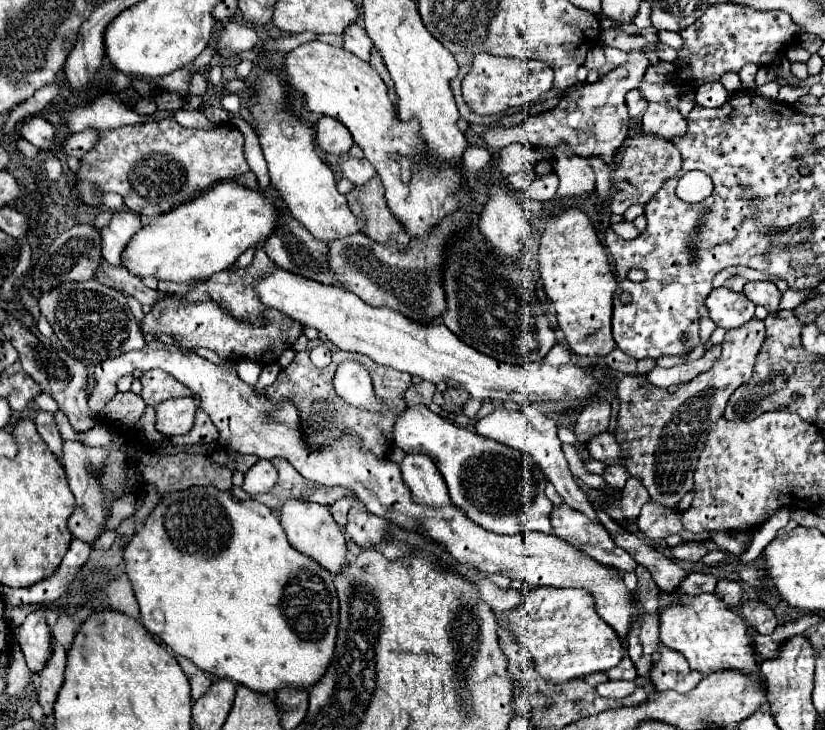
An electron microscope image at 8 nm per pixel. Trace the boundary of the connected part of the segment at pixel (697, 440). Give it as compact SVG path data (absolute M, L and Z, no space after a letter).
M759 319L729 329L723 341L723 353L711 369L683 383L673 395L647 381L643 375L625 375L619 385L619 419L615 437L627 455L627 469L631 477L643 481L653 501L665 507L677 507L683 495L693 487L693 473L703 451L705 435L711 423L723 417L723 409L731 393L751 379L755 355L765 341L765 325Z

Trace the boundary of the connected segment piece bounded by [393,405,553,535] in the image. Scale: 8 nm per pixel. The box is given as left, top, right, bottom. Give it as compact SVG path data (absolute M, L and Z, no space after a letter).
M427 405L405 407L403 413L395 417L393 443L405 453L429 455L447 481L453 505L461 507L469 519L487 531L513 535L535 529L553 535L549 519L553 503L545 497L545 475L529 455L485 439L471 429L453 425L449 419L429 411Z

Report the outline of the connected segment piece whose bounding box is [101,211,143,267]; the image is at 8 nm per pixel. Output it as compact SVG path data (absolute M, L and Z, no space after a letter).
M119 211L113 215L111 223L101 231L103 237L103 259L113 267L121 267L123 251L133 235L143 227L143 221L133 211Z

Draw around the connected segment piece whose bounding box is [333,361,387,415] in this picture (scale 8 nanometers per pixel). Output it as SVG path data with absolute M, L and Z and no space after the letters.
M355 361L341 363L337 367L333 385L335 385L335 393L343 401L347 401L349 405L385 415L387 401L375 395L375 389L371 385L371 377L363 365L359 365Z

